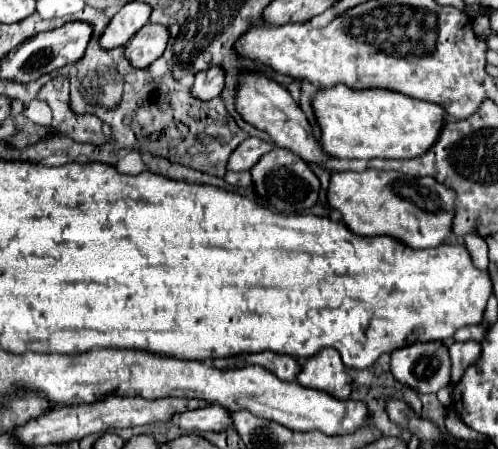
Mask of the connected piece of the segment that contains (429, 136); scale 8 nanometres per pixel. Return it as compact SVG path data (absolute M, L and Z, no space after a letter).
M336 85L336 87L324 87L318 89L312 99L312 111L316 117L316 123L320 125L322 137L320 145L322 151L336 159L412 159L416 155L422 155L432 147L434 139L438 139L440 127L444 125L444 109L436 103L420 101L408 95L402 95L398 91L388 91L380 87L372 89L352 89L348 85Z

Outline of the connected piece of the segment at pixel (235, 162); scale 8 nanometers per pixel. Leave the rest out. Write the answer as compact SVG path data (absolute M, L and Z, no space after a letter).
M246 137L230 155L226 169L228 171L248 171L252 167L252 163L256 163L256 159L260 159L260 155L270 151L270 143L256 139L256 137Z

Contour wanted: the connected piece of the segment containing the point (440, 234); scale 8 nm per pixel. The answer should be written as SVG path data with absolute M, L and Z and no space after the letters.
M364 169L362 173L336 171L330 177L328 205L342 213L342 223L356 235L392 235L410 247L438 247L452 235L452 191L448 191L448 187L436 183L436 179L430 177L412 177L398 171L380 169Z

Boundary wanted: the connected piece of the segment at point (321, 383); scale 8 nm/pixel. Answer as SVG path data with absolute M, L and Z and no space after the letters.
M320 349L316 355L308 357L306 363L300 367L296 381L304 387L328 391L338 399L348 399L352 389L352 379L346 373L344 363L340 363L338 351Z

